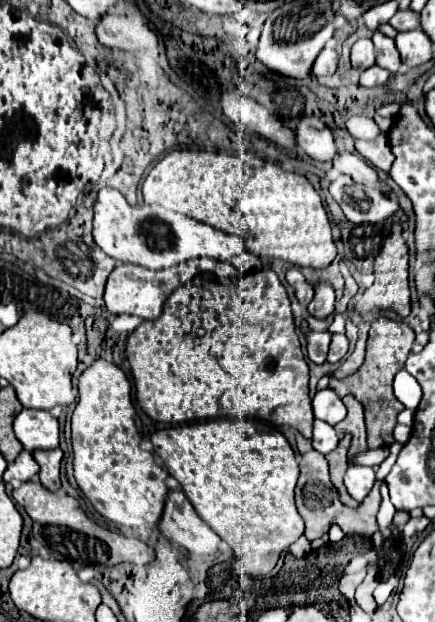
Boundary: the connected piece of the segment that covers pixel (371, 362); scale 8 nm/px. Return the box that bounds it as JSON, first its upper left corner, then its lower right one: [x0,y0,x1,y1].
[329,316,415,448]

